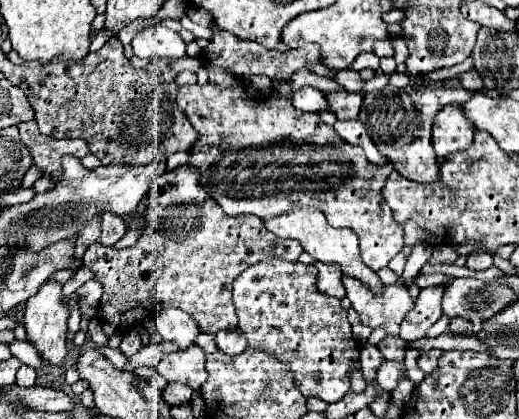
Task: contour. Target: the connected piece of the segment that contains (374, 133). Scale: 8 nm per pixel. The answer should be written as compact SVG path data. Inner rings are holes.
M422 86L422 88L404 88L398 92L370 92L364 96L362 108L360 108L360 122L366 126L368 136L380 150L380 154L394 164L396 172L400 172L404 178L426 184L438 178L438 162L430 140L430 130L434 124L434 116L446 106L446 104L460 104L468 98L468 90L462 86L452 88L434 88L434 86Z

